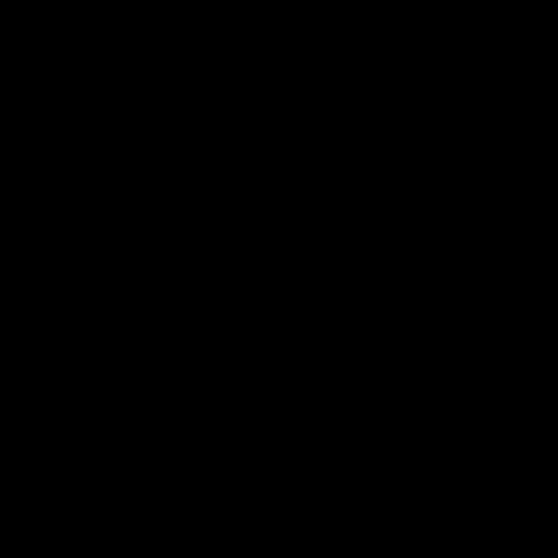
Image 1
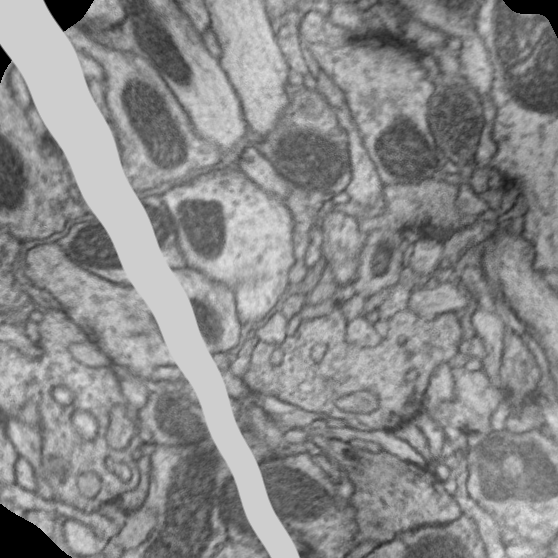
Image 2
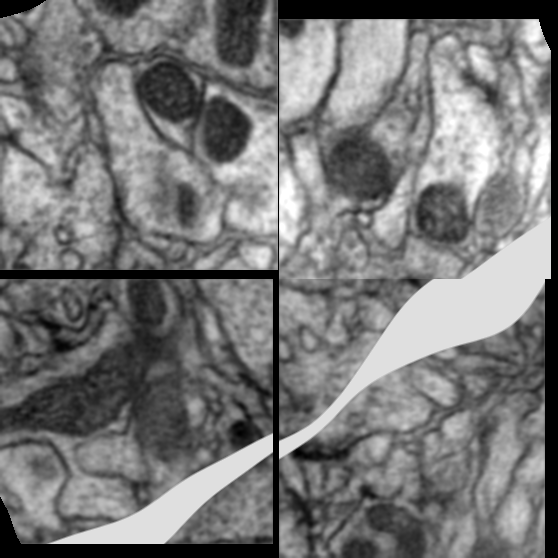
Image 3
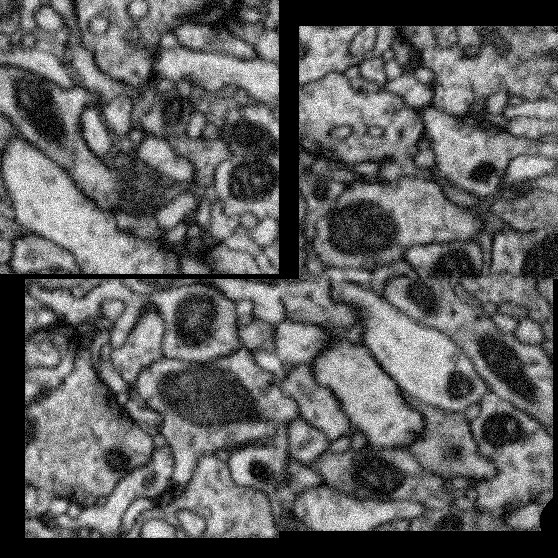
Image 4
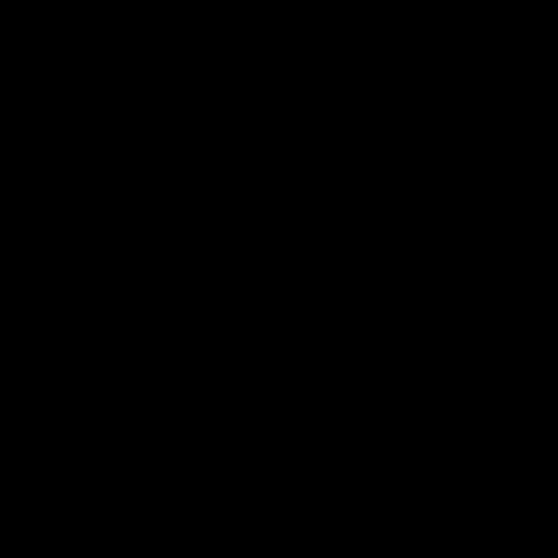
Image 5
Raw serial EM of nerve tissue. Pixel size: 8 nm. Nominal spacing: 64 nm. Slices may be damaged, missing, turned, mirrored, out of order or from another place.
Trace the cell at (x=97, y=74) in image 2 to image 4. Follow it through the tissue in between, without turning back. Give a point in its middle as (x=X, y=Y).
(x=506, y=324)

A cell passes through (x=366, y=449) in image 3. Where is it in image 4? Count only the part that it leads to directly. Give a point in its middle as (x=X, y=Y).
(x=47, y=18)

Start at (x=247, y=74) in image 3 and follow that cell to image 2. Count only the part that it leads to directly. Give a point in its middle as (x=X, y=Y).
(x=159, y=140)

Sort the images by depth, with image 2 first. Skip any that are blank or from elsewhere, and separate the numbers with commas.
2, 3, 4

